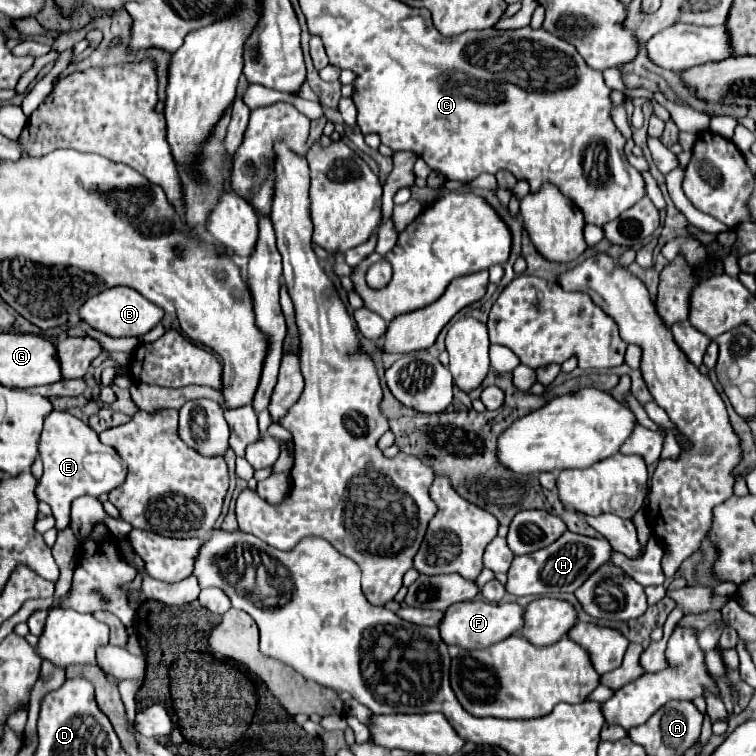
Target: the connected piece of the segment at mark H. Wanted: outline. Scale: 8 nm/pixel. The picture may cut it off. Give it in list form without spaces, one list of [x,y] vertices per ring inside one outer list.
[[[564,532],[556,542],[550,546],[536,550],[532,554],[516,556],[510,570],[508,570],[508,582],[506,592],[514,596],[544,596],[544,594],[566,594],[580,588],[586,578],[598,570],[602,564],[610,562],[612,548],[608,546],[608,540],[604,538],[588,538],[574,532]]]

